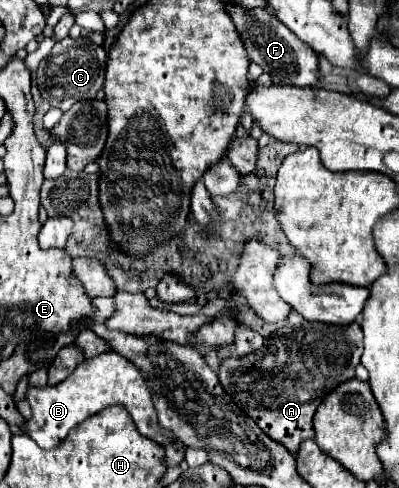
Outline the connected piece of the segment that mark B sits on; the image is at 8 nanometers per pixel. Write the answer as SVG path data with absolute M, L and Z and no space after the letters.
M106 352L96 358L84 360L58 386L28 388L26 400L32 406L32 418L26 420L24 432L30 438L34 438L40 448L58 446L68 436L68 432L72 428L76 428L78 424L82 424L86 418L92 418L94 414L98 414L100 410L104 410L108 406L120 404L128 410L128 414L132 416L138 430L146 438L154 440L156 444L160 444L166 450L164 452L164 466L168 466L168 468L178 466L184 458L184 444L178 442L178 438L174 438L174 434L170 434L170 430L162 430L162 426L158 426L158 414L154 410L152 394L150 394L148 384L144 380L144 374L140 374L140 370L130 360L126 360L124 356L120 356L116 352Z

